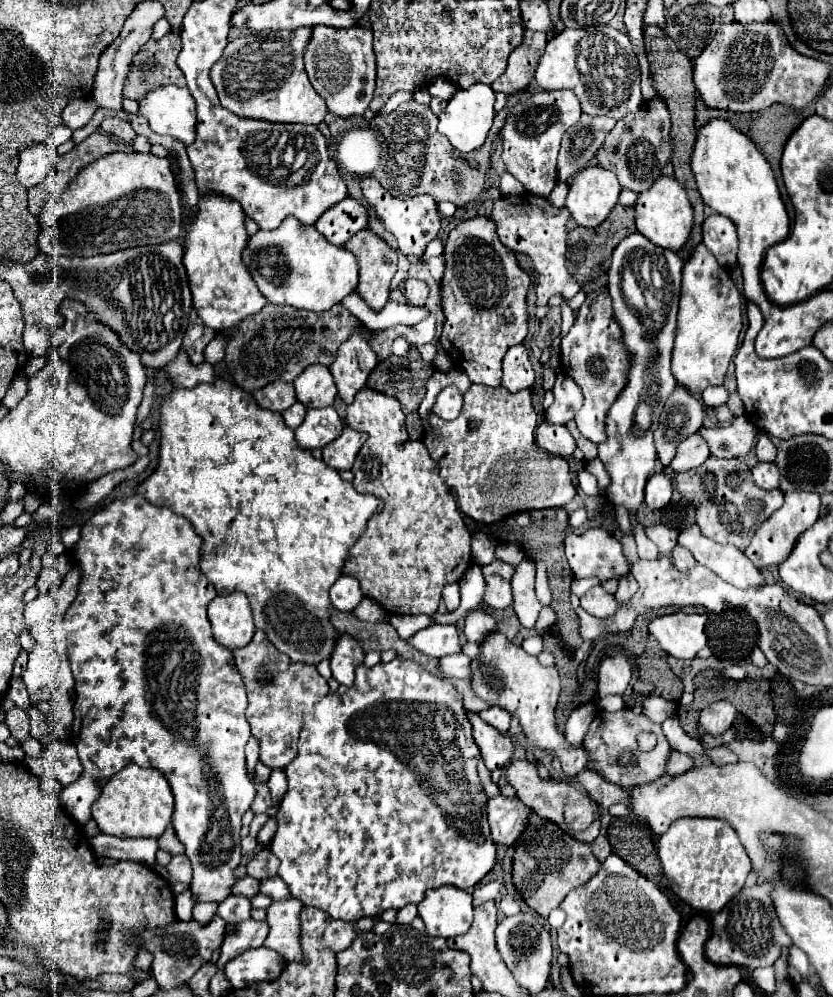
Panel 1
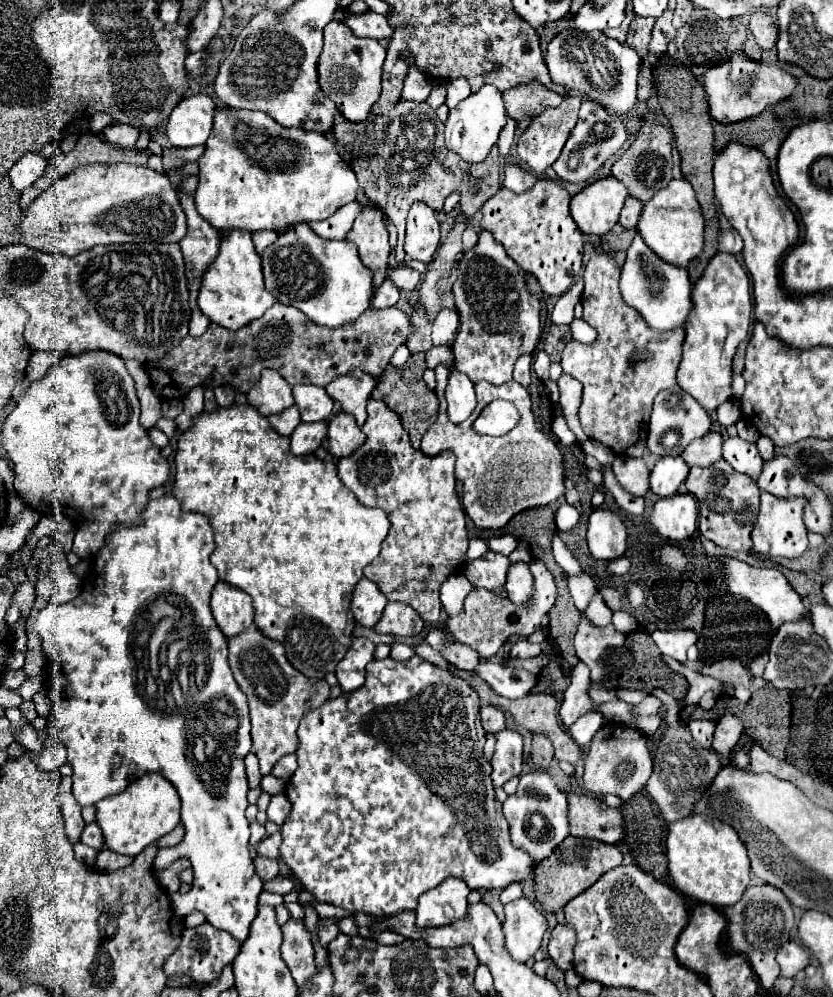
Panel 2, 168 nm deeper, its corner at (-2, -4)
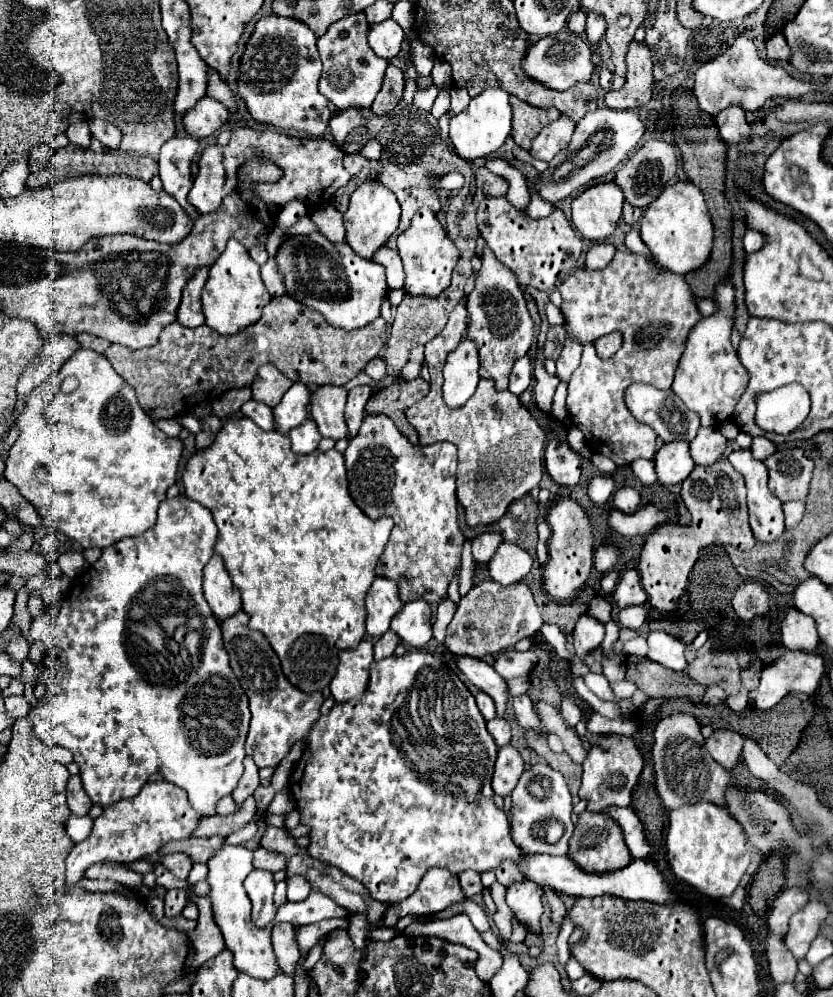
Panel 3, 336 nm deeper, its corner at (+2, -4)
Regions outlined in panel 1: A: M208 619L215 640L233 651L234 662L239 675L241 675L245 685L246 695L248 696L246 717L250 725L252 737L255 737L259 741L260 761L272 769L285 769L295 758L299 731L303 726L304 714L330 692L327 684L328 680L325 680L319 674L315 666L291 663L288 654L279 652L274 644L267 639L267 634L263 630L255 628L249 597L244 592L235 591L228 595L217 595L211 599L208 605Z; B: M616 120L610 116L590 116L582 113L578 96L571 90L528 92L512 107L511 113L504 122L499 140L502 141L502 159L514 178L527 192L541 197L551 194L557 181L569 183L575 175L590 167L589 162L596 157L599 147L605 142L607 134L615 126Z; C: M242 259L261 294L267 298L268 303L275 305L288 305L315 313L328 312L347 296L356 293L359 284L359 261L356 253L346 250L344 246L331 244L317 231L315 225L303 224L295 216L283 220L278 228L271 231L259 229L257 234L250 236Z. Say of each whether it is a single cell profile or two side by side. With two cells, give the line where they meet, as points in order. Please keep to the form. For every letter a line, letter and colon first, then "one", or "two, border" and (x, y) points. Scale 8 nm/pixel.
A: two, border (256, 629), (252, 638), (247, 643), (232, 650)
B: two, border (582, 113), (560, 140), (555, 167), (558, 180)
C: one

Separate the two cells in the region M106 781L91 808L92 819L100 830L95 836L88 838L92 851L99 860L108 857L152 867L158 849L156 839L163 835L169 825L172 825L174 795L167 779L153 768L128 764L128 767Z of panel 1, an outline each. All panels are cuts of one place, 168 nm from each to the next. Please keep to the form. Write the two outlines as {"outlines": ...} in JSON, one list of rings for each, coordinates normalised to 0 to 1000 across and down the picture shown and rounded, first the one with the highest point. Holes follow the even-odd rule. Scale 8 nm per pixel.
{"outlines":[[[[154,766],[154,769],[127,783],[109,810],[110,821],[120,835],[140,841],[188,842],[206,827],[209,797],[193,774],[169,770],[166,766]]],[[[124,835],[106,841],[113,857],[124,861],[138,861],[143,864],[160,864],[182,870],[187,864],[188,843],[182,841],[140,841]]]]}

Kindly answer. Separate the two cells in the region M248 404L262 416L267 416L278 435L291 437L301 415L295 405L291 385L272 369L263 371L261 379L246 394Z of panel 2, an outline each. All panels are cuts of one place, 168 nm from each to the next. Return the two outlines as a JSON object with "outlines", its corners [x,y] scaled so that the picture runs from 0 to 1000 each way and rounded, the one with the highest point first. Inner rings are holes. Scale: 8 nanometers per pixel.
{"outlines":[[[[327,370],[316,372],[313,380],[295,395],[298,405],[315,417],[327,417],[354,406],[349,386]]],[[[353,406],[339,413],[322,417],[322,421],[334,436],[349,438],[352,431],[361,424],[361,416],[357,407]]]]}

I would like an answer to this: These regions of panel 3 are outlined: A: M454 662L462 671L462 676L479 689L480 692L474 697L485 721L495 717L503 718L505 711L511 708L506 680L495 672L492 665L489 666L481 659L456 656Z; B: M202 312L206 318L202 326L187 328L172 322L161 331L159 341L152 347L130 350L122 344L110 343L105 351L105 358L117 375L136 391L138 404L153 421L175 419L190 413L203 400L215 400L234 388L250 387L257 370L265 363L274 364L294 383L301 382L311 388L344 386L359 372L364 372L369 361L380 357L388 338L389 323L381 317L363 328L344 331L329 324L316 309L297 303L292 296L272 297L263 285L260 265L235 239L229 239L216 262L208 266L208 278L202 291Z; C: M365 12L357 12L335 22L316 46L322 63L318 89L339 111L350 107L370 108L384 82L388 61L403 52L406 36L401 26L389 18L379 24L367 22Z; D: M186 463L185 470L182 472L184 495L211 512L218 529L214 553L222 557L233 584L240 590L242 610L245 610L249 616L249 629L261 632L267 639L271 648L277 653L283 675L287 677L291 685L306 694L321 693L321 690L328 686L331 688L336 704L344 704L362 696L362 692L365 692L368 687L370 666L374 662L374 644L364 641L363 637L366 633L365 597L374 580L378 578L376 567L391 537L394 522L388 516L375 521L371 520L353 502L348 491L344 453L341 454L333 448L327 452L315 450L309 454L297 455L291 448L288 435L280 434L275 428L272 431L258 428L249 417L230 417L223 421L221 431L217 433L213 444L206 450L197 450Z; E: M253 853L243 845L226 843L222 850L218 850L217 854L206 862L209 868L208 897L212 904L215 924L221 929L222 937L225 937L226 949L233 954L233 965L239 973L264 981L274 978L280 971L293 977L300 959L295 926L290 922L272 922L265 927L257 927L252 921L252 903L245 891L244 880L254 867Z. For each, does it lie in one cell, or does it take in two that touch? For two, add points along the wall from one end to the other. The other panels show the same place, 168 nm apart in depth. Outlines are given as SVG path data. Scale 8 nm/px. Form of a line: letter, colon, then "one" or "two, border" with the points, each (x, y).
A: two, border (480, 691), (484, 691), (492, 699), (496, 716)
B: two, border (272, 297), (262, 308), (259, 319), (233, 335), (223, 335), (204, 323)
C: two, border (372, 25), (368, 29), (367, 43), (377, 55), (387, 61)
D: two, border (363, 641), (355, 647), (337, 653), (336, 672), (329, 686)
E: two, border (274, 923), (271, 928), (271, 945), (276, 963), (281, 970)

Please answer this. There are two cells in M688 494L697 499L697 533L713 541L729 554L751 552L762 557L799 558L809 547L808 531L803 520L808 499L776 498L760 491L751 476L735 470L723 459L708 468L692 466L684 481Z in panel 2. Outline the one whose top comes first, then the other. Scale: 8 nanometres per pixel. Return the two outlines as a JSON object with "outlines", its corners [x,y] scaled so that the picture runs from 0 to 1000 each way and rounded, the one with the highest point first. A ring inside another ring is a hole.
{"outlines":[[[[868,460],[850,469],[831,467],[821,482],[826,495],[837,501],[839,523],[837,535],[856,543],[875,556],[902,554],[902,533],[912,511],[912,490],[902,477],[882,471]]],[[[912,492],[912,511],[902,533],[903,553],[915,559],[959,560],[971,549],[970,533],[964,522],[970,501],[965,498],[932,499],[923,493]]]]}

